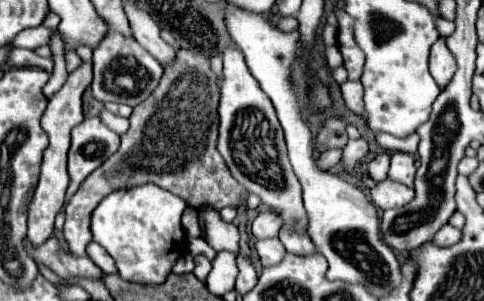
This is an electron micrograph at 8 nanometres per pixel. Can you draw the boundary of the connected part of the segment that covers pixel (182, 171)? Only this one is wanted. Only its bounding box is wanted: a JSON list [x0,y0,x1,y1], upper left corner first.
[64,49,246,255]

